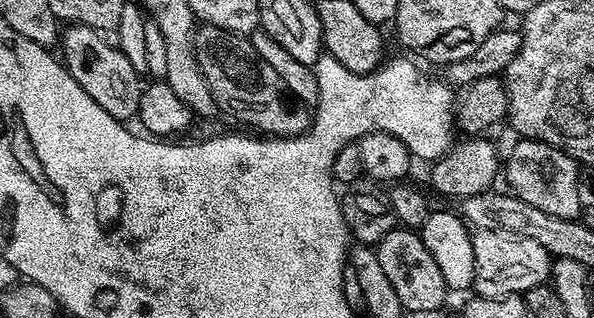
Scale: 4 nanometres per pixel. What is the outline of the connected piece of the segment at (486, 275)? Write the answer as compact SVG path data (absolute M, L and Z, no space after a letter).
M481 229L471 233L473 266L475 267L474 291L490 300L512 294L528 292L533 286L548 283L553 257L545 246L531 238L511 236L497 229Z

